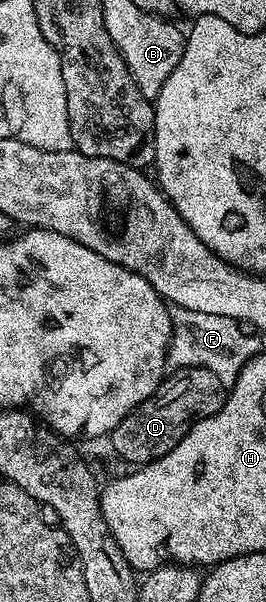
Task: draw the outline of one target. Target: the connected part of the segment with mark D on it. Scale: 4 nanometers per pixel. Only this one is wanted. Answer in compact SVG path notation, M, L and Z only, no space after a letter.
M193 366L190 369L179 369L170 372L162 380L161 386L148 399L139 403L139 407L132 409L113 428L112 433L107 438L108 444L113 444L114 451L123 460L130 461L130 466L150 465L155 459L167 455L167 451L171 451L171 447L175 447L175 443L179 443L183 439L183 435L187 435L187 431L195 422L200 421L202 417L212 415L215 411L219 411L223 407L226 396L227 390L223 383L211 371L205 370L203 367Z

